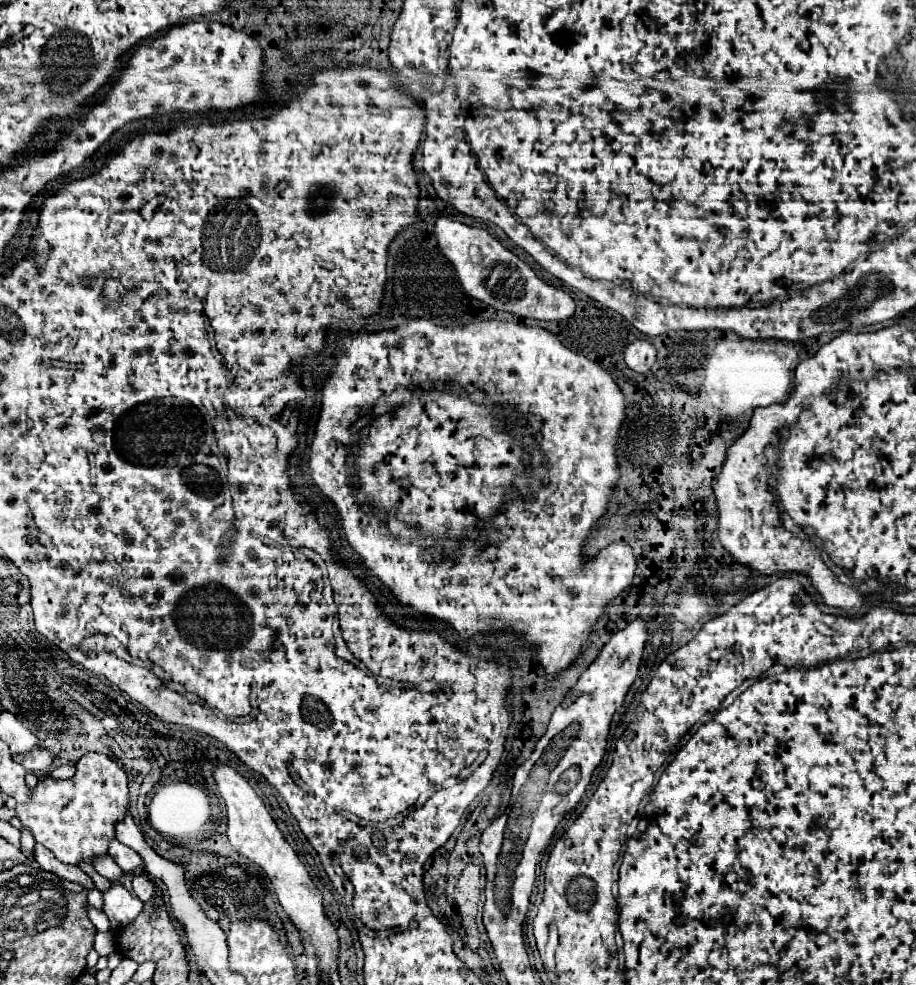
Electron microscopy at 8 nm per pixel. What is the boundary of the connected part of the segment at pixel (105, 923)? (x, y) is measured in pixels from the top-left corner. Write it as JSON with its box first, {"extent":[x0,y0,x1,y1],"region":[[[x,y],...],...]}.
{"extent":[89,907,109,931],"region":[[[89,907],[89,919],[91,919],[93,925],[97,927],[97,931],[107,931],[107,927],[109,927],[109,919],[107,919],[107,915],[105,915],[103,911],[97,911],[97,909]]]}

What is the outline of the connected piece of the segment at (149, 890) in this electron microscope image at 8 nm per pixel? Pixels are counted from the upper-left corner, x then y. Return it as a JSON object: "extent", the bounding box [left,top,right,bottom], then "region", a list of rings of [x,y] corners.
{"extent":[133,875,153,903],"region":[[[135,875],[133,877],[133,893],[143,901],[147,903],[151,897],[153,897],[153,885],[149,881],[147,875]]]}

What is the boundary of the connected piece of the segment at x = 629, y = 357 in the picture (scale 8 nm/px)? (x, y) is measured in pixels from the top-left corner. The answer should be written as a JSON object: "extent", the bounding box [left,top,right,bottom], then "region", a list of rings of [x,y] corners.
{"extent":[625,339,657,373],"region":[[[639,339],[625,349],[625,363],[631,371],[647,373],[651,369],[651,365],[655,363],[655,355],[657,355],[655,347],[649,341]]]}

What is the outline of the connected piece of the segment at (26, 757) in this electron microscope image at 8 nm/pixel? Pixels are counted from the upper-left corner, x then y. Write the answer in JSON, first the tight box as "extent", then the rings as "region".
{"extent":[13,749,57,773],"region":[[[33,749],[29,753],[21,753],[21,755],[13,755],[13,759],[23,765],[29,773],[41,773],[41,771],[47,771],[53,761],[57,759],[55,753],[47,751],[47,749]]]}

